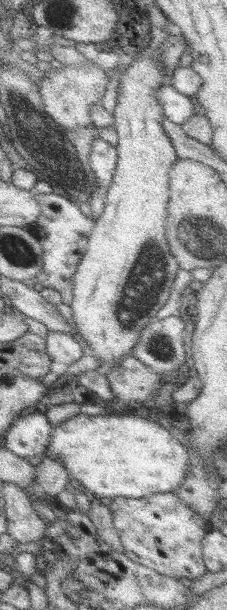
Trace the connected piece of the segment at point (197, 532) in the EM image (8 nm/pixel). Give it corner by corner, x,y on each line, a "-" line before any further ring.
172,492
153,493
140,499
116,497
107,508
123,554
130,561
169,578
194,581
207,572
201,558
201,541
211,527

